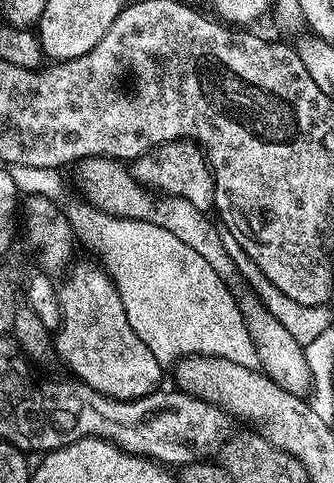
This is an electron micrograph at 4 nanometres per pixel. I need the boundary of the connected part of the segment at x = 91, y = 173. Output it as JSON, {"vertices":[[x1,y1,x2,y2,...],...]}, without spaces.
{"vertices":[[86,157,76,166,76,169,78,185,76,188,88,204,94,205,96,209,107,215,126,221,146,221,155,223,155,227,169,225,167,231,171,235,182,240,191,250,198,252,210,264,215,275,219,276,219,279,224,281,224,285,232,291,233,297,237,299,237,306,240,309,240,314,243,315,247,332,255,343,256,354,260,359,259,367,262,372,265,372,276,385,283,387,288,393,301,395,310,388,312,375,304,346,295,341,287,327,279,322,279,319,267,309,257,293,245,282,234,259,227,253,225,237,220,226,209,219,210,214,206,210,196,207,195,204,181,196,166,194,153,198,154,194,142,185,132,172,122,162,112,157]]}

